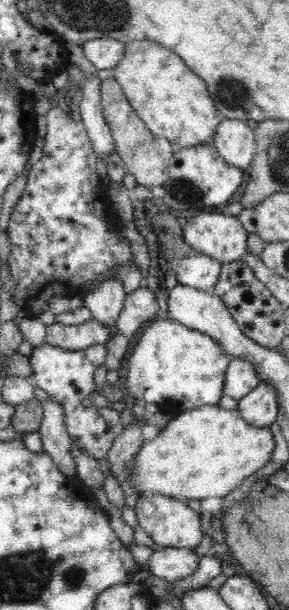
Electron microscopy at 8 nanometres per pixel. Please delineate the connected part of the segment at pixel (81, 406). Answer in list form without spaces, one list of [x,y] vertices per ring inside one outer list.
[[[45,342],[42,345],[26,347],[29,362],[36,385],[44,389],[48,395],[64,408],[65,426],[71,439],[80,448],[90,453],[92,458],[99,460],[110,452],[117,431],[108,420],[98,414],[96,406],[88,403],[86,397],[95,391],[94,371],[106,359],[106,344],[91,345],[84,349],[62,349]]]

